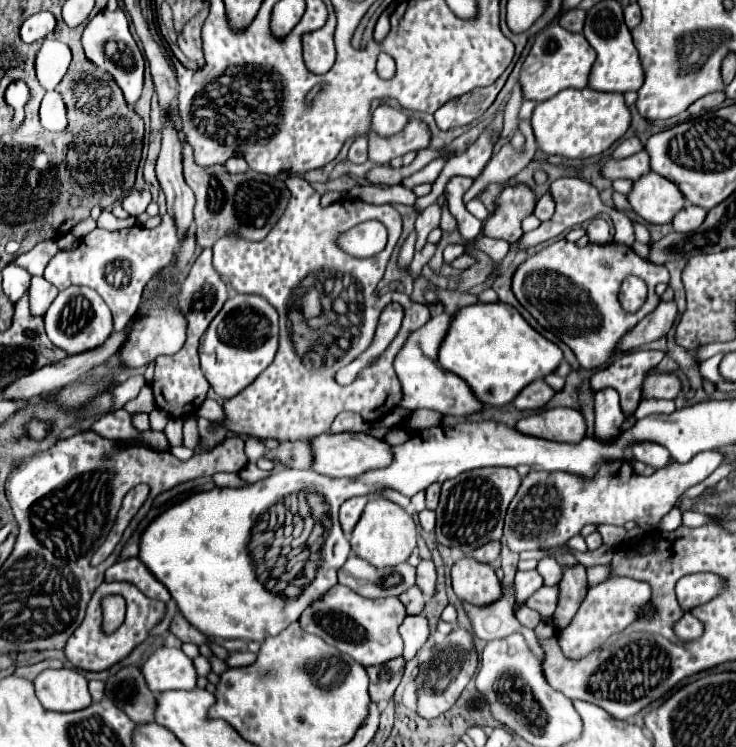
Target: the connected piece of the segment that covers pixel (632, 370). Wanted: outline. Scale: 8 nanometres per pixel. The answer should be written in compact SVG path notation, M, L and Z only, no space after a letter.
M637 351L617 357L609 367L597 371L591 377L591 387L595 391L613 387L621 397L621 407L625 415L633 415L639 405L641 385L649 369L653 369L665 353L661 351Z

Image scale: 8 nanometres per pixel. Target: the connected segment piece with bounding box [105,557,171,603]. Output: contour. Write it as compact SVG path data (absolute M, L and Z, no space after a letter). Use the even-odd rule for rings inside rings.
M131 557L131 559L117 561L115 565L111 565L105 571L105 581L127 581L127 583L133 583L147 597L161 599L163 603L167 603L171 599L167 587L163 583L155 581L151 571L143 565L143 561L139 561L139 557Z

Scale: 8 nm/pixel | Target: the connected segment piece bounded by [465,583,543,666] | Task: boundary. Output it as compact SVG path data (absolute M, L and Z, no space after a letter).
M513 583L509 585L509 593L505 593L505 587L503 587L503 597L497 603L481 609L473 605L465 605L465 609L469 613L475 635L479 639L491 641L491 639L503 639L511 633L523 633L527 645L531 645L531 651L539 657L541 666L543 665L543 651L539 649L535 633L523 627L513 613Z

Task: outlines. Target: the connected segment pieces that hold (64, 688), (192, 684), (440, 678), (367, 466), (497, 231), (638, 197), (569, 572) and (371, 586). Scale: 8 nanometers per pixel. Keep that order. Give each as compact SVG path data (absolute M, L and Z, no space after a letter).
M47 669L35 679L35 693L49 711L79 711L91 705L87 679L77 669Z
M161 647L141 667L147 687L153 693L171 689L191 691L197 687L197 671L193 661L181 649Z
M455 631L445 637L443 643L435 647L435 655L431 661L423 663L419 667L419 705L417 713L425 719L433 719L447 709L453 707L453 703L459 699L465 685L473 679L477 673L479 655L477 649L471 643L471 635L467 631Z
M323 433L311 441L313 445L313 469L327 477L359 477L371 469L383 469L391 465L393 453L385 439L377 439L369 433Z
M507 185L497 203L497 211L485 225L485 235L515 243L523 235L521 221L533 213L535 197L525 185Z
M647 173L635 181L629 193L629 203L633 211L647 223L671 223L675 213L685 207L685 197L673 181L667 181L659 173Z
M581 563L563 567L563 577L559 583L561 601L553 615L555 631L563 629L563 625L567 625L567 621L571 621L571 617L577 613L577 609L581 605L581 597L585 595L585 585L587 585L587 575L585 575L585 567Z
M351 555L339 569L339 583L369 599L401 595L415 585L415 567L399 563L395 567L375 569L373 565L367 565L367 561Z

